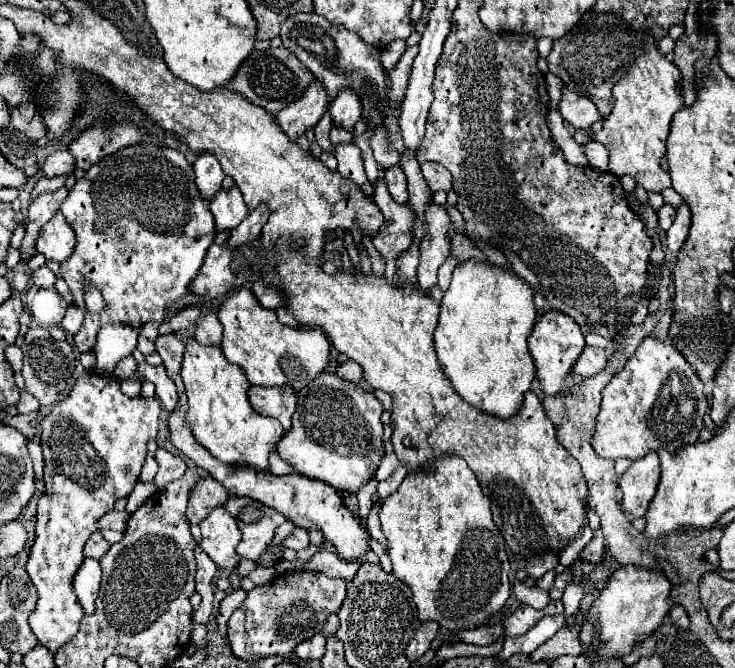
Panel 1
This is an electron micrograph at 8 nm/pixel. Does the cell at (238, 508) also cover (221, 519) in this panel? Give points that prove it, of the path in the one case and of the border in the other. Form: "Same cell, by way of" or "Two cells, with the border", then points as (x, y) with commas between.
Two cells, with the border (224, 506), (226, 511), (237, 521), (238, 527), (242, 532), (242, 540), (237, 546), (237, 552), (240, 554), (241, 559)

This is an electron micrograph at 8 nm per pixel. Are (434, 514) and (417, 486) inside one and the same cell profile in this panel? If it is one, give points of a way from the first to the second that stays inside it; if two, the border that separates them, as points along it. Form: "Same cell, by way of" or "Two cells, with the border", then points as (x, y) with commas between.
Same cell, by way of (424, 501)

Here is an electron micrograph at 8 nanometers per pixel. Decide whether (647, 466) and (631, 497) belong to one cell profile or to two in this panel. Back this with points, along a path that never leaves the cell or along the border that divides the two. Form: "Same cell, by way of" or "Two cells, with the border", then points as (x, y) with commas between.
Same cell, by way of (641, 483)

